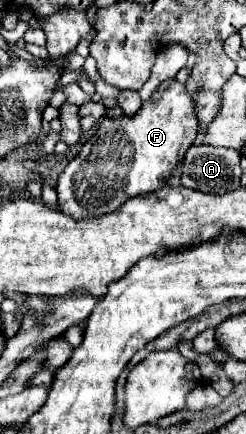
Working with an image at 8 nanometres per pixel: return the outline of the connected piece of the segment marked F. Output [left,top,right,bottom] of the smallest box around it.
[57,78,197,220]

